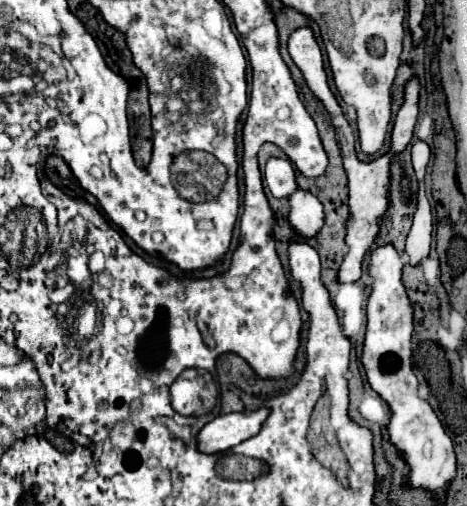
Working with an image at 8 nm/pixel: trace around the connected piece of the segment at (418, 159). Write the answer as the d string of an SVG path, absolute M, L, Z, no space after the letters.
M415 141L411 149L411 161L418 180L418 186L425 186L425 169L427 169L429 157L431 157L429 145L423 143L423 141Z

